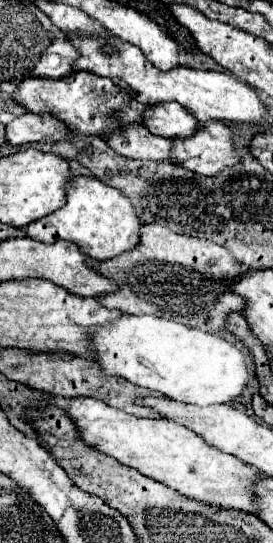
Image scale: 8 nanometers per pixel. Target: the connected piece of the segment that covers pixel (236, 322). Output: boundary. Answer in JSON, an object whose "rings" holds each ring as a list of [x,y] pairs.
{"rings":[[[233,314],[233,316],[229,316],[227,330],[233,332],[237,338],[241,338],[241,336],[245,336],[249,332],[249,324],[247,324],[247,320],[245,320],[243,314]]]}

